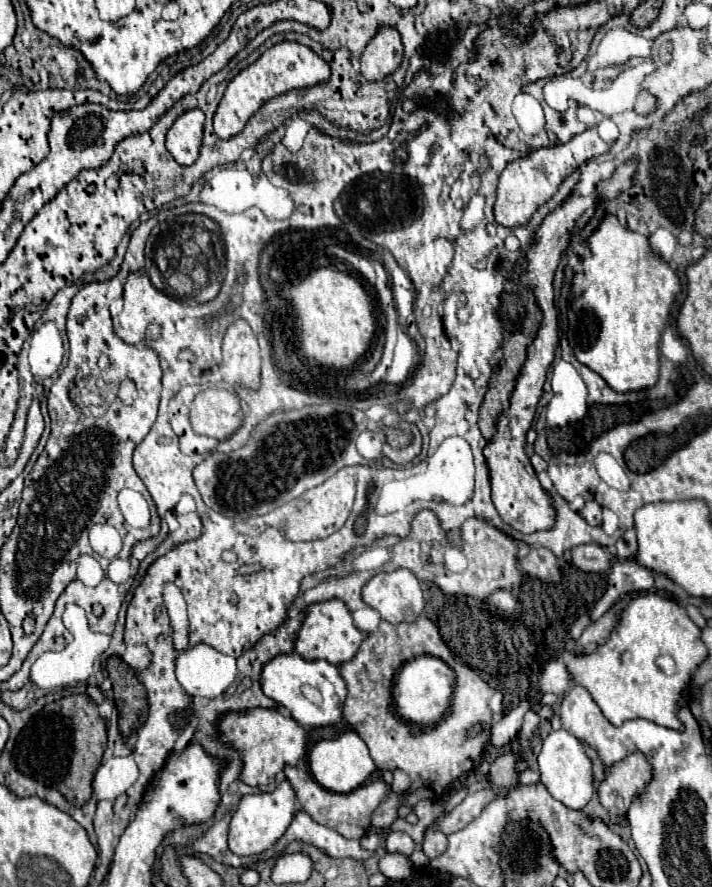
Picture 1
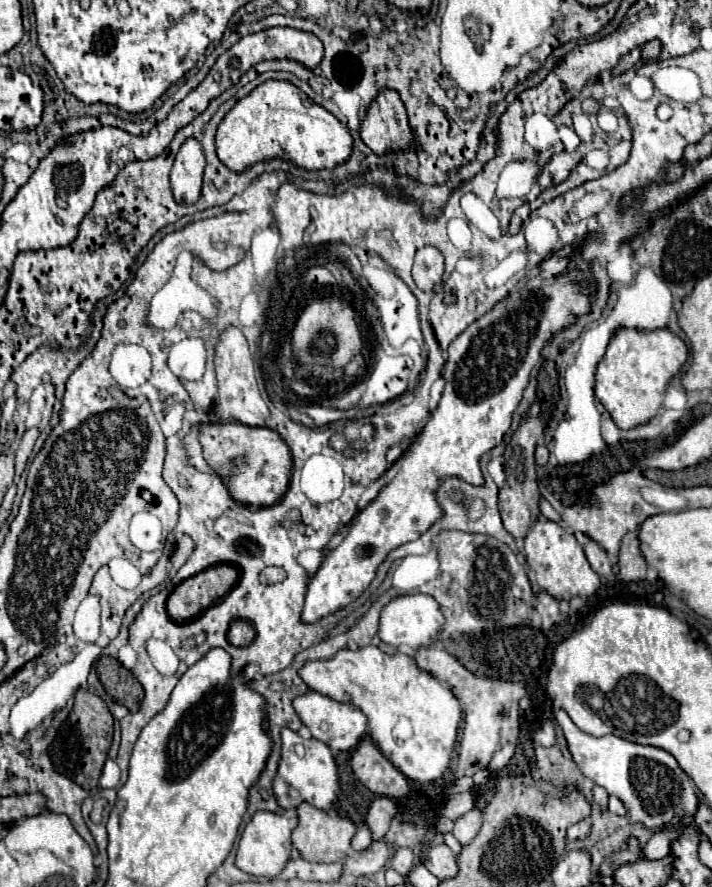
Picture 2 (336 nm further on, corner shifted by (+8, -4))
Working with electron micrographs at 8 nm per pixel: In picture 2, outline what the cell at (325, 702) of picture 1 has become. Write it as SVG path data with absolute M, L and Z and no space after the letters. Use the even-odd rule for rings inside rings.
M309 689L305 695L295 697L293 709L297 711L303 725L311 731L311 735L315 739L323 741L325 745L329 745L331 749L337 749L337 751L347 751L351 747L355 747L367 733L367 717L363 715L363 711L359 707L355 707L353 703L335 701L313 689Z

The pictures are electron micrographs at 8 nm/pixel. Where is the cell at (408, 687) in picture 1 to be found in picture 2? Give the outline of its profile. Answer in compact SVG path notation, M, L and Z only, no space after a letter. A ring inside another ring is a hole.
M375 645L357 651L339 649L329 659L307 661L299 669L299 677L317 693L355 703L367 715L369 737L405 777L435 781L449 767L461 723L461 705L449 687L421 671L409 655L387 655Z

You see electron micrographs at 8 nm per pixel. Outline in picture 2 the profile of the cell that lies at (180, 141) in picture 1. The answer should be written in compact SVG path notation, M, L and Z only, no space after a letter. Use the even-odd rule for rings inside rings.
M189 137L175 155L171 169L171 189L179 203L195 203L199 199L203 167L203 147L195 137Z

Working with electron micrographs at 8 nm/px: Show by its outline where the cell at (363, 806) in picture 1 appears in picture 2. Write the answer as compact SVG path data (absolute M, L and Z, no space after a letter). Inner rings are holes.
M301 803L297 807L297 815L299 815L299 823L293 829L293 845L301 855L305 855L305 859L313 859L317 863L333 863L337 859L345 859L351 853L349 843L357 829L351 819L329 815L327 811L317 809L309 803Z

